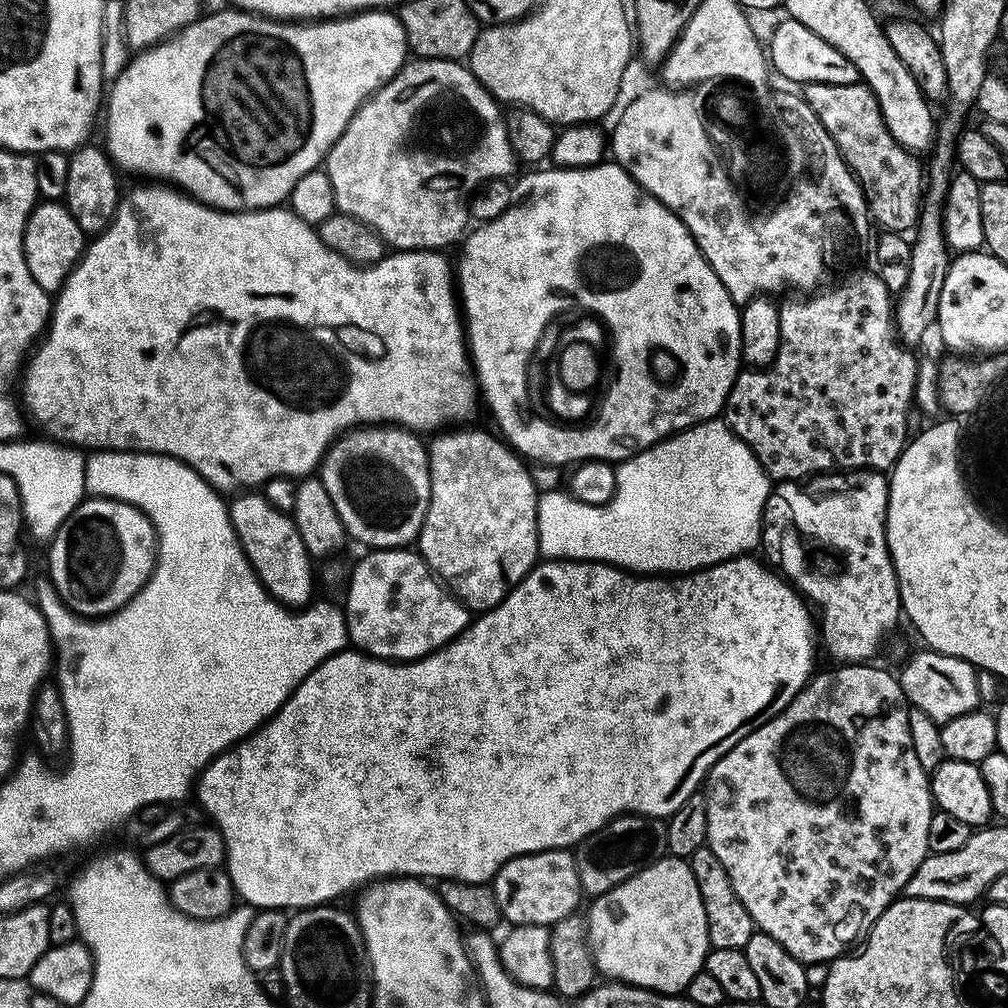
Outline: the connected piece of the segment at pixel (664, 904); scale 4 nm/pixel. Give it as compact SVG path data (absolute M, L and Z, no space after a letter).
M671 854L661 856L589 904L592 905L586 911L588 941L601 977L651 992L680 994L687 989L694 974L704 971L704 960L710 951L706 906L702 906L702 894L698 894L698 882L694 882L692 866L687 859Z

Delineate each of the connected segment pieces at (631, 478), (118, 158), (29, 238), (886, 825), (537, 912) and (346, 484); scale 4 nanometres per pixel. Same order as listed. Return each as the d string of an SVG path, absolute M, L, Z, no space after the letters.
M713 418L704 420L700 424L694 424L691 428L675 433L662 440L651 448L644 448L628 460L619 461L616 469L616 493L614 498L602 506L590 506L586 502L578 502L567 491L539 493L536 501L536 529L538 530L539 555L549 560L596 560L600 564L612 564L616 568L622 568L625 572L633 574L683 574L697 572L699 568L709 568L715 564L721 564L727 560L733 560L735 556L743 556L753 551L752 547L760 540L760 523L764 520L764 507L768 504L768 484L770 477L764 472L764 467L758 462L758 458L733 434L731 428L723 419Z
M392 10L353 12L347 16L319 22L281 22L267 16L258 16L255 12L231 11L201 15L199 20L186 26L175 36L163 40L160 44L154 44L151 48L137 51L129 59L116 80L111 81L106 92L108 133L105 134L103 143L117 169L125 168L128 172L137 172L138 175L144 176L140 178L163 182L208 208L219 208L221 212L254 212L257 208L283 205L291 197L294 182L298 182L302 174L312 172L325 163L329 150L334 146L334 142L338 142L354 114L373 92L377 92L395 78L409 59L410 49L400 17Z
M44 200L32 209L24 231L24 257L34 282L50 294L59 293L69 274L84 255L86 233L74 222L67 204Z
M872 662L841 663L832 666L836 668L829 672L817 671L777 716L770 718L770 722L760 724L750 734L746 734L738 746L720 756L706 777L706 847L714 850L718 862L726 866L726 874L730 874L730 886L734 886L734 894L738 894L742 906L746 906L757 929L770 934L770 938L774 938L774 942L778 942L786 954L805 966L828 964L845 955L851 949L848 947L869 932L874 922L903 893L906 882L910 882L910 874L914 874L914 870L918 870L921 862L930 855L928 839L934 801L929 773L924 771L918 758L914 758L908 721L910 705L904 697L899 679L893 673L891 676L886 669L875 668L874 665Z
M551 848L545 852L528 852L508 860L496 871L490 887L498 898L501 917L509 925L543 924L550 926L571 912L582 900L575 855L567 848Z
M361 426L336 437L320 462L318 478L342 518L342 526L368 550L377 548L402 548L419 537L426 510L430 502L430 474L428 473L428 449L417 433L399 426Z

